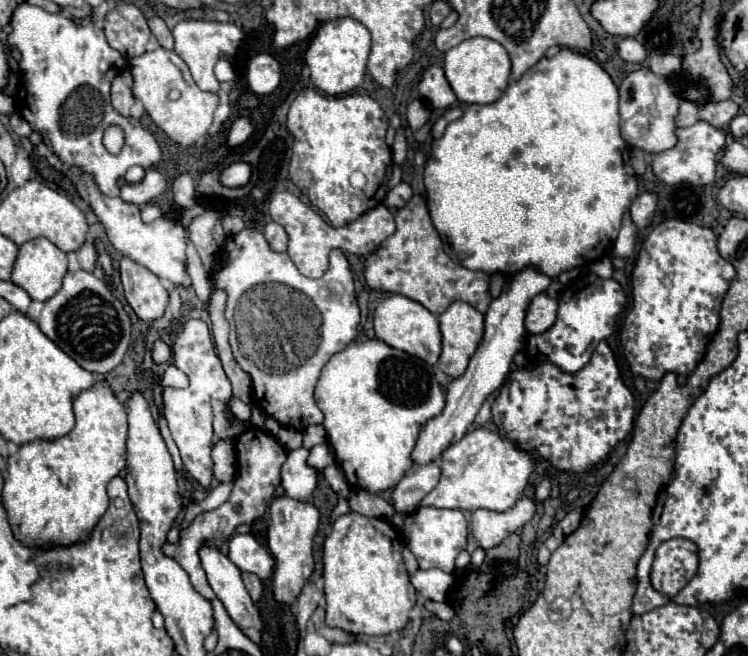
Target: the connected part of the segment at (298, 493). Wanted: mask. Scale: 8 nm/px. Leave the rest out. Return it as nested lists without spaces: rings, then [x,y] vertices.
[[[300,447],[288,451],[288,459],[282,467],[282,489],[286,497],[296,501],[312,502],[316,491],[316,471],[306,465],[308,449]]]

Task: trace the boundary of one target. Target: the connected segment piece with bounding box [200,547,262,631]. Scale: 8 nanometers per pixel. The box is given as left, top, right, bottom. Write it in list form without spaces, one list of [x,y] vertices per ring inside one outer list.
[[[202,547],[200,549],[202,567],[208,575],[208,583],[214,589],[216,597],[224,603],[226,613],[240,629],[256,629],[262,631],[262,619],[258,607],[250,599],[240,569],[218,549]]]

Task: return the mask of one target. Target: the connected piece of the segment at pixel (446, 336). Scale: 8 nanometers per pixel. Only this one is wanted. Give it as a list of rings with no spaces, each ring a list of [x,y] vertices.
[[[454,301],[440,315],[442,355],[440,369],[450,377],[460,377],[484,335],[484,315],[464,301]]]

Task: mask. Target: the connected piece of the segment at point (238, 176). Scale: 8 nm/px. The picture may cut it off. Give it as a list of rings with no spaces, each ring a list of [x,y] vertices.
[[[232,163],[220,175],[220,183],[224,187],[244,187],[248,183],[248,179],[250,179],[248,163]]]

